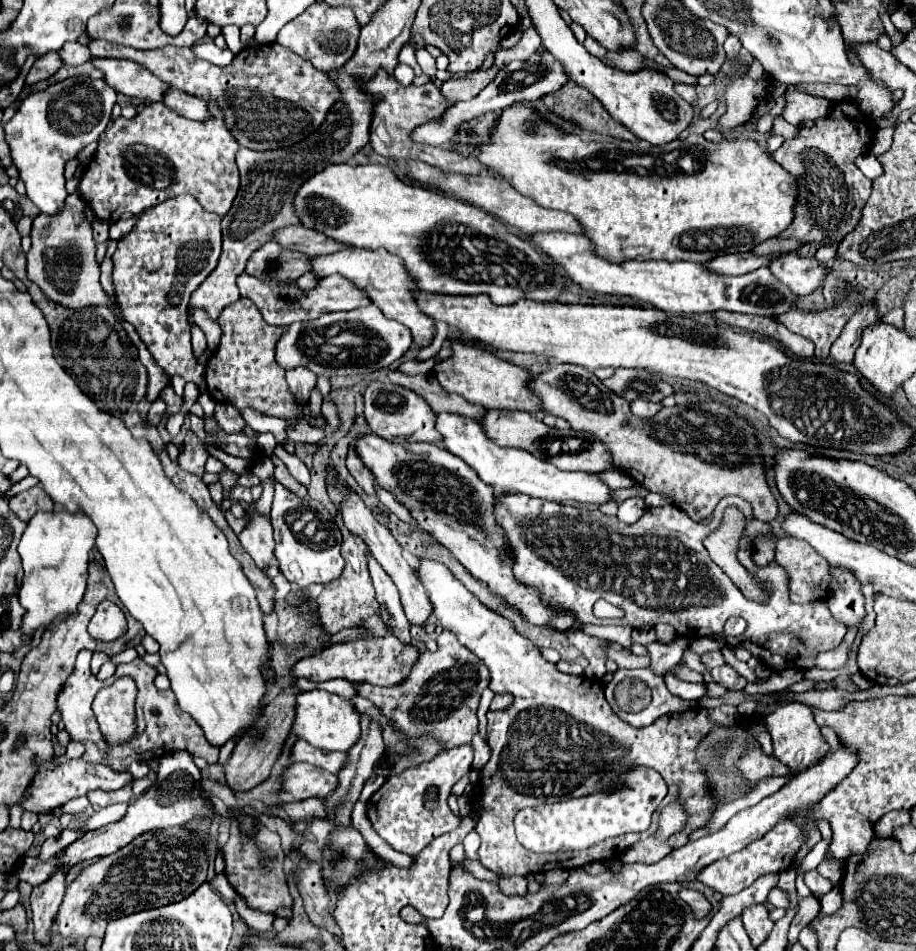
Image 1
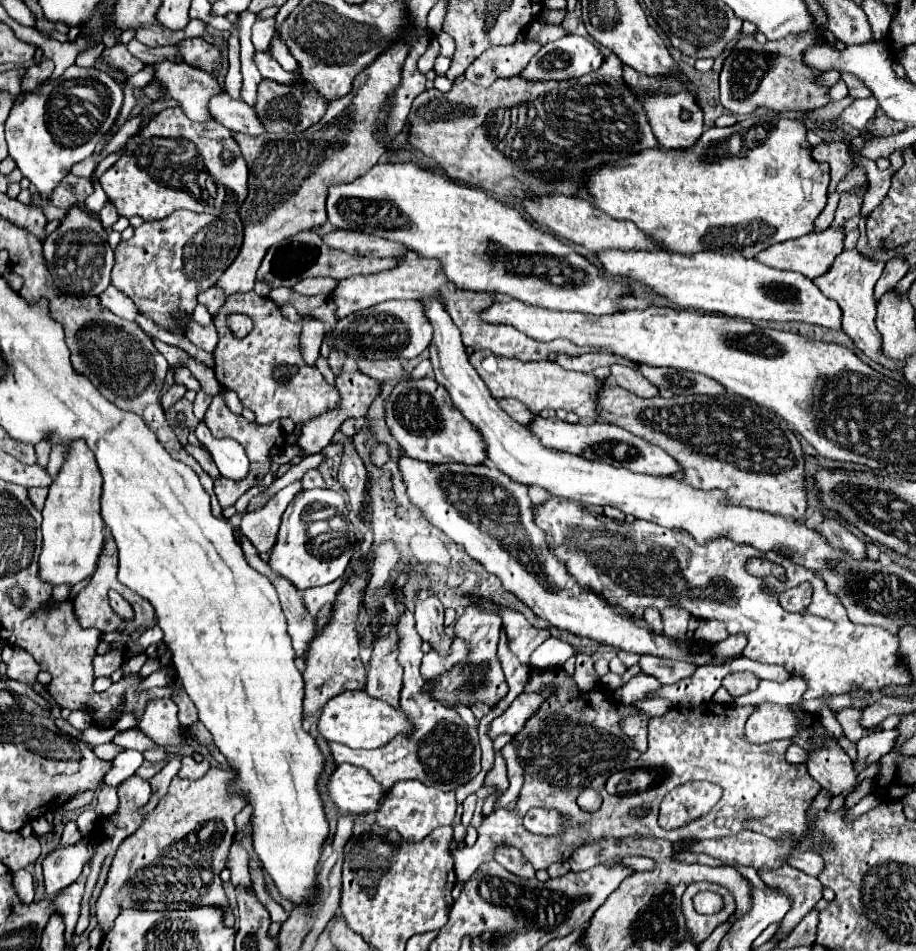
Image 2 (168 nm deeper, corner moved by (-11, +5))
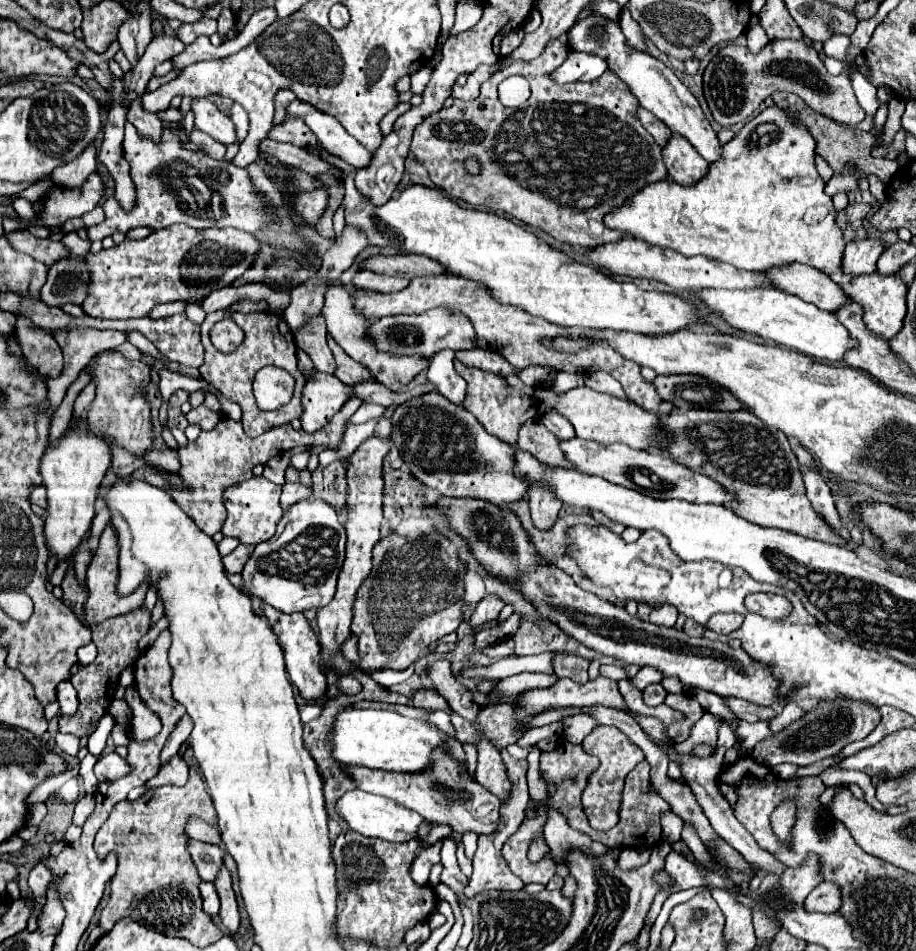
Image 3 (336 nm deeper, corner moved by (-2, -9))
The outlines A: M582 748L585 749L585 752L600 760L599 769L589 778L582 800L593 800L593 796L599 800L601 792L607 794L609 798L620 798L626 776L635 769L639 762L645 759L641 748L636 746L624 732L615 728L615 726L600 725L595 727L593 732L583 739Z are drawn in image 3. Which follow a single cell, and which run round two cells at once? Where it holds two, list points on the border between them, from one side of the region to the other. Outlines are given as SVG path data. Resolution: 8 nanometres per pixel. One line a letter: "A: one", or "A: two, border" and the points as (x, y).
A: one

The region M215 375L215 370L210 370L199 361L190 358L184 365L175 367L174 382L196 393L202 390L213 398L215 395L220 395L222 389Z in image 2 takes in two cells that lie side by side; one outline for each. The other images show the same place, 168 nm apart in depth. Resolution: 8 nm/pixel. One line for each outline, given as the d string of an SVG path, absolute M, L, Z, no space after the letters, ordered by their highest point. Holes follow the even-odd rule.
M190 358L184 363L183 367L188 368L190 373L200 382L200 389L203 392L206 392L206 394L212 396L212 398L215 395L220 395L222 386L219 384L220 382L217 381L215 370L206 368L206 366L193 358Z
M178 365L175 367L175 383L182 384L187 388L187 390L194 390L196 393L201 390L200 382L190 373L188 368L183 367L183 365Z

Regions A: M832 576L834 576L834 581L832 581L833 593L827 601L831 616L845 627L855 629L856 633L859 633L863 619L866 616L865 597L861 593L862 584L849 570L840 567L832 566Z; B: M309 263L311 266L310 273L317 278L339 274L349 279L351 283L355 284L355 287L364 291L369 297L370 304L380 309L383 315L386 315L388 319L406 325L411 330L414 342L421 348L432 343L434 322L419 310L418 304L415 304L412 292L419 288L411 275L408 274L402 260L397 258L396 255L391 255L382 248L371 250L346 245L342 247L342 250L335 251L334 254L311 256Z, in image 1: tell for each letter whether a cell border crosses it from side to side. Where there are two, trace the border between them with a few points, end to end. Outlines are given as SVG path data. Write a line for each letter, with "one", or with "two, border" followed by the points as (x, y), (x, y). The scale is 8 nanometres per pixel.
A: one
B: one

